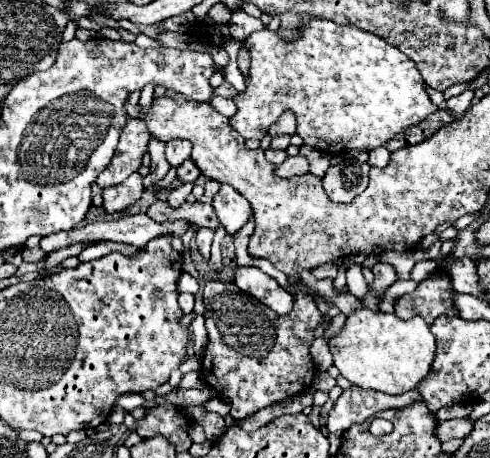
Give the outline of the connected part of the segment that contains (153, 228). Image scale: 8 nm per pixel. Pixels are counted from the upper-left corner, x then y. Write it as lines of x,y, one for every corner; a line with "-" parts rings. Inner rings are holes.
138,213
138,215
126,215
120,217
116,221
96,221
96,223
84,223
74,227
70,233
54,233
54,235
46,235
40,239
40,249
44,253
52,253
76,243
94,243
94,241
120,241
120,243
128,243
128,245
136,245
136,247
144,247
150,239
160,237
162,233
170,233
176,237
182,237
182,233
186,231
188,223
186,221
174,221
174,223
156,223
152,221
148,215

